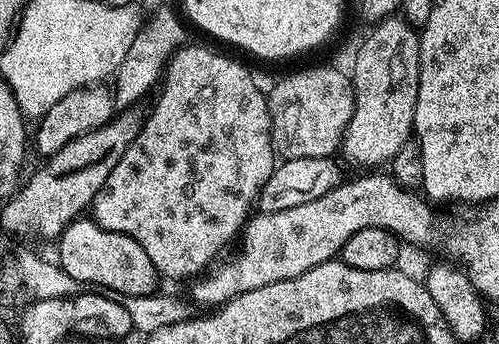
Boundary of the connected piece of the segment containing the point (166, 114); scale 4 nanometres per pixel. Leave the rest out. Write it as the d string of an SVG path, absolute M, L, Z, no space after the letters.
M190 43L175 50L165 65L157 93L154 110L95 195L92 217L103 229L136 239L163 278L190 279L212 265L221 249L241 234L258 192L272 175L276 154L270 138L270 103L240 62Z

